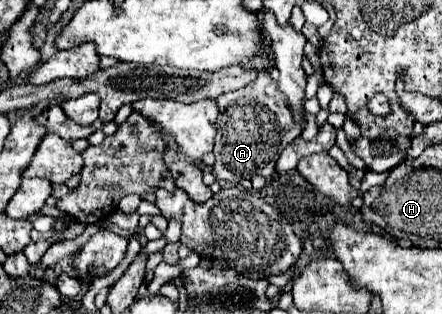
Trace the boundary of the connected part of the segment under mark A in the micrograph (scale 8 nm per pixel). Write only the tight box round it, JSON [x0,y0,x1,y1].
[214,73,302,183]

